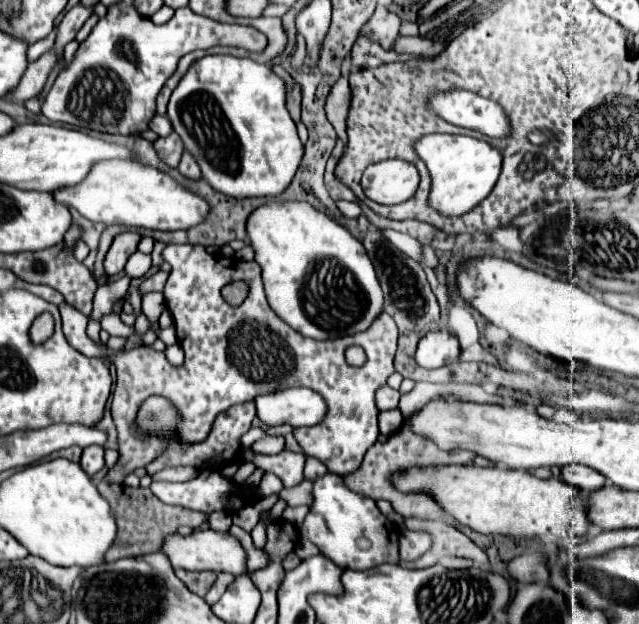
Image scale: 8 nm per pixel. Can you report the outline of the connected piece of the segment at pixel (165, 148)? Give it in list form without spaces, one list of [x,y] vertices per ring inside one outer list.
[[[174,132],[164,136],[164,138],[158,138],[154,142],[154,148],[156,148],[156,154],[162,162],[166,162],[170,168],[176,168],[178,162],[180,162],[180,156],[184,152],[184,146],[182,146],[182,140],[180,136],[176,136]]]

